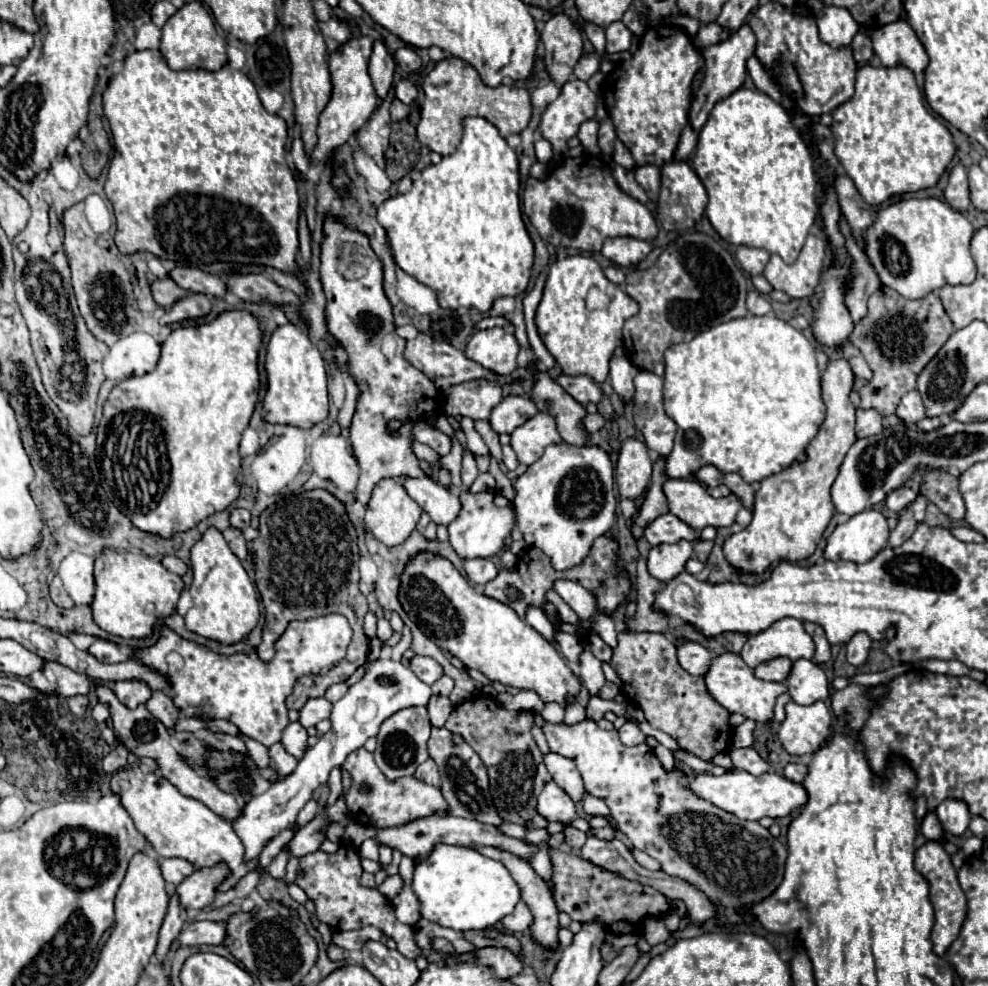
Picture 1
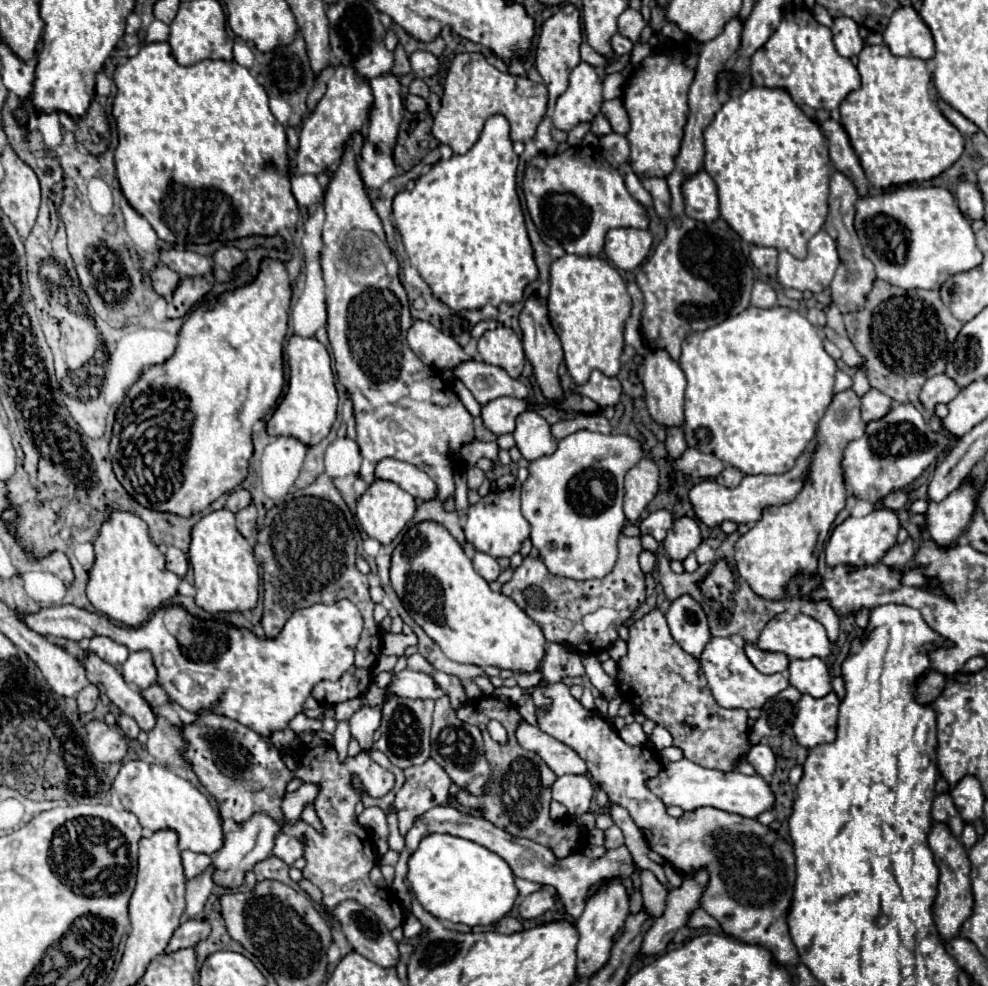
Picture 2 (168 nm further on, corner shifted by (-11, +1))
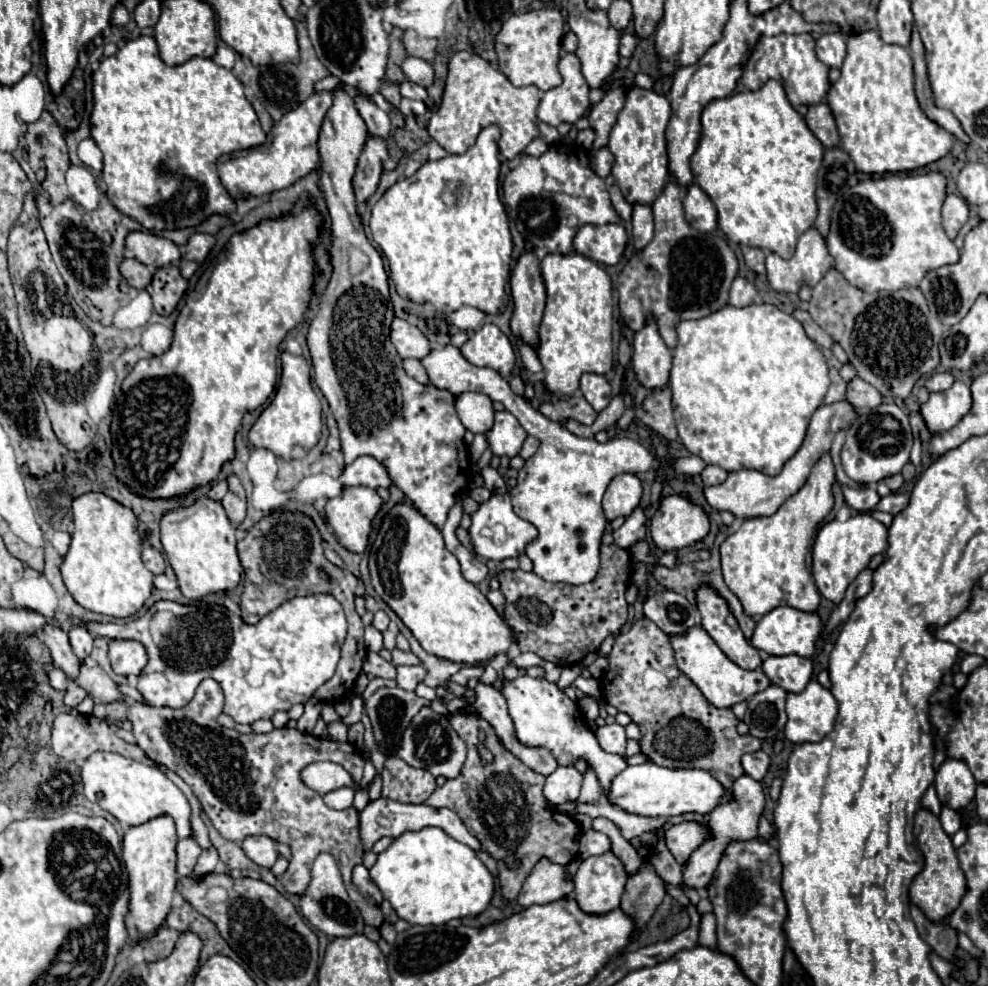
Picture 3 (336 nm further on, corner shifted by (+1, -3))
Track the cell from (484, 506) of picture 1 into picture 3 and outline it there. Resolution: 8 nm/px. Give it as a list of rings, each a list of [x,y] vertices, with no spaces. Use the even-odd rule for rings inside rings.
[[[492,494],[492,498],[480,504],[480,508],[472,514],[472,526],[468,534],[472,538],[472,544],[478,556],[486,560],[506,560],[506,558],[518,558],[520,554],[524,554],[526,544],[536,538],[538,530],[530,522],[514,514],[508,494]]]

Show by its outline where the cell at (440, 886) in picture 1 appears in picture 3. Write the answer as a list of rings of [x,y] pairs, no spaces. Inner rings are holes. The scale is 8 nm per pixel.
[[[434,826],[422,828],[420,832],[404,832],[402,836],[394,838],[392,844],[378,854],[374,866],[370,868],[370,878],[402,920],[420,926],[446,924],[452,918],[478,916],[488,908],[494,894],[494,878],[488,868],[476,858],[474,850]]]

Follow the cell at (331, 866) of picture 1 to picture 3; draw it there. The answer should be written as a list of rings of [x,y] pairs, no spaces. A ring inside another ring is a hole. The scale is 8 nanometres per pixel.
[[[204,680],[198,686],[192,702],[188,702],[186,706],[182,706],[182,708],[168,708],[168,706],[154,708],[154,706],[148,706],[142,702],[132,702],[128,708],[128,720],[132,722],[132,734],[136,736],[136,744],[152,760],[170,768],[174,774],[178,774],[194,790],[204,812],[208,814],[208,818],[212,820],[216,830],[226,840],[240,842],[246,836],[266,834],[268,838],[272,838],[276,842],[284,842],[292,848],[290,866],[278,878],[282,882],[282,886],[286,888],[286,892],[302,894],[310,882],[312,862],[316,860],[316,856],[320,852],[330,852],[336,858],[336,864],[342,872],[346,892],[356,902],[364,922],[374,926],[374,928],[380,928],[380,924],[384,920],[382,910],[374,904],[368,904],[350,880],[352,868],[362,862],[362,854],[364,854],[364,846],[362,846],[360,832],[358,832],[358,810],[354,806],[346,808],[346,810],[328,808],[322,802],[322,796],[318,792],[312,792],[300,780],[300,768],[304,768],[312,762],[318,762],[318,760],[330,760],[334,764],[340,764],[356,782],[362,778],[362,768],[364,768],[364,758],[360,756],[360,752],[350,742],[334,742],[330,738],[318,738],[314,734],[302,734],[296,728],[278,728],[278,730],[272,730],[268,734],[254,734],[254,732],[240,734],[236,730],[228,730],[228,728],[218,724],[218,716],[222,712],[222,706],[224,706],[224,696],[220,692],[220,686],[214,680]]]

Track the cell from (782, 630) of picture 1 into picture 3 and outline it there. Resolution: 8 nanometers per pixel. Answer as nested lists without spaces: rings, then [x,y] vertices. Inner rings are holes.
[[[778,606],[758,620],[754,636],[752,636],[750,642],[758,650],[772,654],[772,656],[796,654],[796,656],[812,658],[820,630],[822,630],[822,620],[820,620],[818,612],[802,612],[802,610],[796,610],[796,608],[790,608],[790,606]]]

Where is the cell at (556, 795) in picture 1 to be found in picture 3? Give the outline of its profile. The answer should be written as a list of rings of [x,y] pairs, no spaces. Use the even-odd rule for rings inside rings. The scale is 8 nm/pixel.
[[[558,766],[544,786],[544,796],[550,804],[558,806],[568,800],[576,800],[582,786],[582,774],[574,766]]]

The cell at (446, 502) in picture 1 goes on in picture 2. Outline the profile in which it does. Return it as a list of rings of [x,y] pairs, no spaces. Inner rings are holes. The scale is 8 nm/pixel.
[[[388,458],[376,466],[376,476],[382,480],[396,482],[400,488],[410,492],[416,500],[436,500],[438,498],[438,486],[432,482],[432,478],[426,472],[422,472],[414,464]]]

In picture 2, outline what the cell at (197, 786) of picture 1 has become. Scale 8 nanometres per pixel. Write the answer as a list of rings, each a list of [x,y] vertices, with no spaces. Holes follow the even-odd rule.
[[[94,652],[88,654],[88,660],[82,660],[88,672],[88,680],[110,698],[110,702],[126,716],[134,718],[140,726],[140,730],[150,732],[156,726],[156,716],[152,712],[152,706],[144,700],[138,688],[132,688],[132,684],[126,684],[122,674],[108,662],[100,660]]]

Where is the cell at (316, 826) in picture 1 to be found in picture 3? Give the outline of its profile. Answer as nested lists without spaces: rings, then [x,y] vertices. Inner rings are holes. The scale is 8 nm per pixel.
[[[248,836],[242,840],[244,854],[260,868],[272,868],[276,862],[276,842],[268,836]]]

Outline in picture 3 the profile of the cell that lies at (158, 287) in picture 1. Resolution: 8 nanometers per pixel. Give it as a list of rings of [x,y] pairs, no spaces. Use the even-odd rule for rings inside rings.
[[[124,258],[118,264],[118,268],[120,274],[126,278],[126,282],[136,290],[144,290],[148,286],[148,280],[152,280],[152,272],[134,258]]]

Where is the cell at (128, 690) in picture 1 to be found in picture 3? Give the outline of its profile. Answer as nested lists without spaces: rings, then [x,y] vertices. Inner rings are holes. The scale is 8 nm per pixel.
[[[110,640],[108,642],[108,658],[112,670],[116,674],[140,674],[148,662],[148,654],[142,642],[138,640]]]

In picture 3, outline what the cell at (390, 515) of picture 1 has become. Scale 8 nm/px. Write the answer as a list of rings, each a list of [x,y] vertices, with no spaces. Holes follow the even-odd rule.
[[[344,488],[340,496],[326,502],[326,518],[336,540],[350,552],[364,552],[372,528],[372,518],[382,506],[382,498],[372,488]]]

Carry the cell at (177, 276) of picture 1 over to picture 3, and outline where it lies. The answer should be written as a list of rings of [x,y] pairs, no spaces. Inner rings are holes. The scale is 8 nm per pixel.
[[[128,232],[125,239],[125,256],[135,258],[150,268],[162,268],[180,262],[178,246],[152,232]]]

